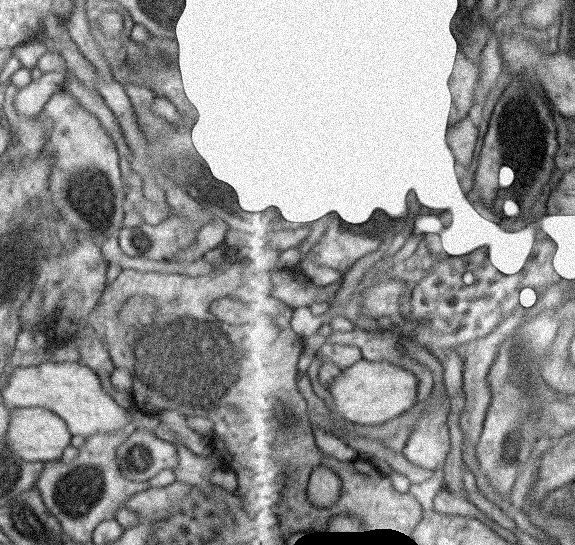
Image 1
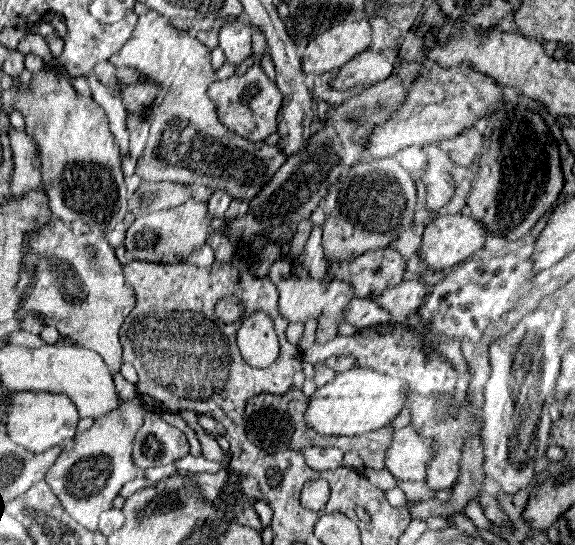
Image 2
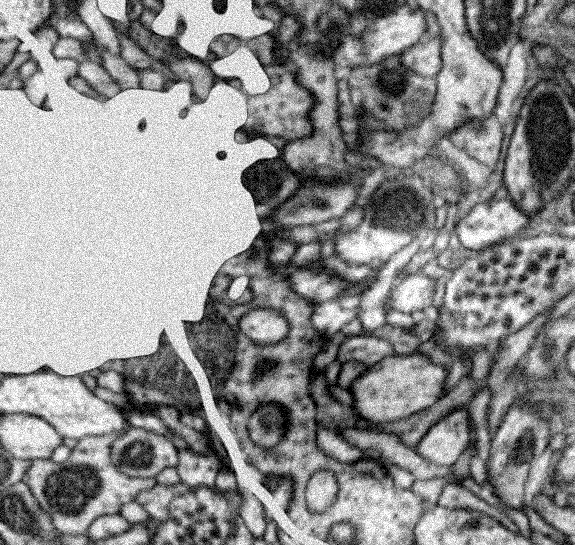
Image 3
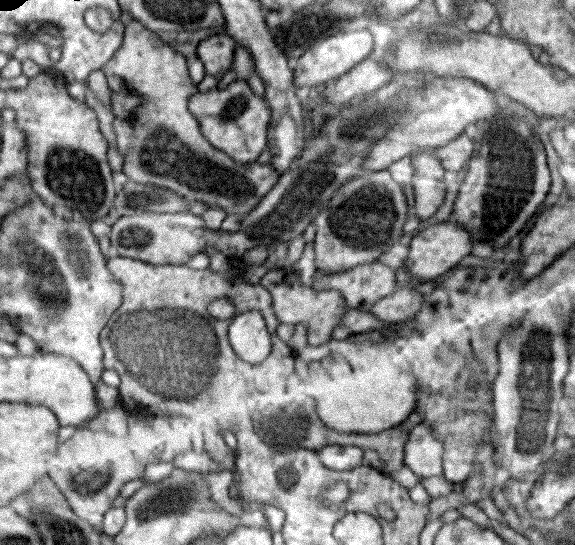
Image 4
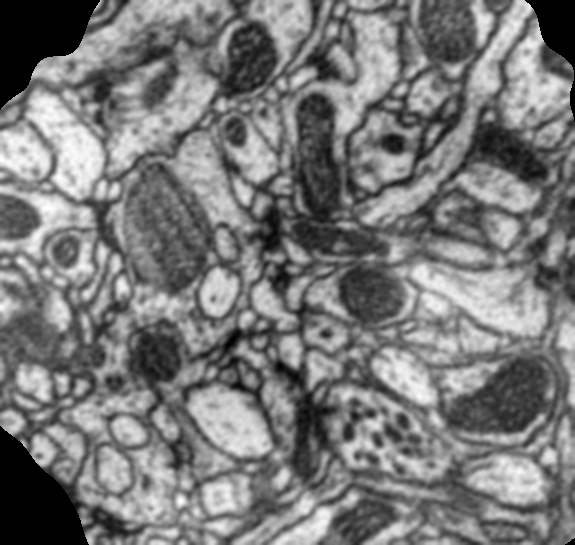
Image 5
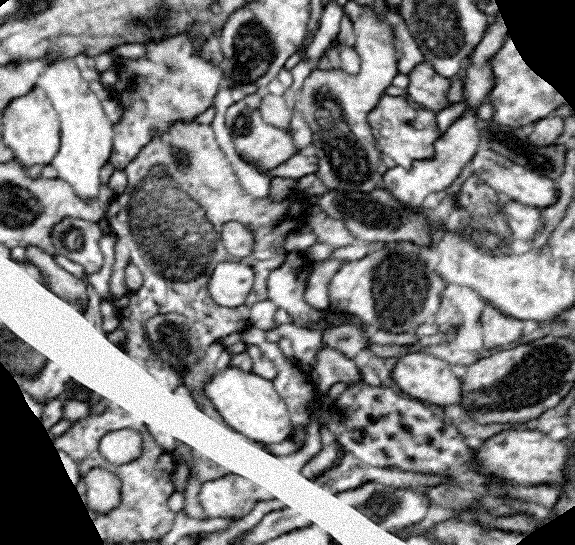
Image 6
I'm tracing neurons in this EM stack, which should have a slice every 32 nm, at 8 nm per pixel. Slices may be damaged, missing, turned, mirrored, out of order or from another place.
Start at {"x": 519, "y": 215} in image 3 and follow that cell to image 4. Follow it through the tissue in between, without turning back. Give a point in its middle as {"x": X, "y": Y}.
{"x": 439, "y": 249}

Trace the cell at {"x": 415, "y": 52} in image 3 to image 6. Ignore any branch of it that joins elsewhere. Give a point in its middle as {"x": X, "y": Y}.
{"x": 523, "y": 222}

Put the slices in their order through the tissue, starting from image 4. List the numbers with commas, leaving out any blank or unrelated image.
4, 2, 5, 6, 1, 3

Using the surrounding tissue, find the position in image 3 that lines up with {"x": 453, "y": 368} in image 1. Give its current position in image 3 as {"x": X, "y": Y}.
{"x": 482, "y": 362}

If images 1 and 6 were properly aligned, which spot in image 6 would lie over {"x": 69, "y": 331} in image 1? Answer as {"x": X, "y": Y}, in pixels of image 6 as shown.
{"x": 134, "y": 103}

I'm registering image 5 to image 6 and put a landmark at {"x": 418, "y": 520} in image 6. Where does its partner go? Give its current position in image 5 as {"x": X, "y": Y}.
{"x": 408, "y": 534}

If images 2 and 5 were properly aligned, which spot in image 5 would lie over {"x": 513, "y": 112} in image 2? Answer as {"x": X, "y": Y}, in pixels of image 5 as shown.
{"x": 537, "y": 362}

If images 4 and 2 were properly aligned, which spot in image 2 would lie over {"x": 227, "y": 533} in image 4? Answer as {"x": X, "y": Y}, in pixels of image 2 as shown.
{"x": 222, "y": 531}

